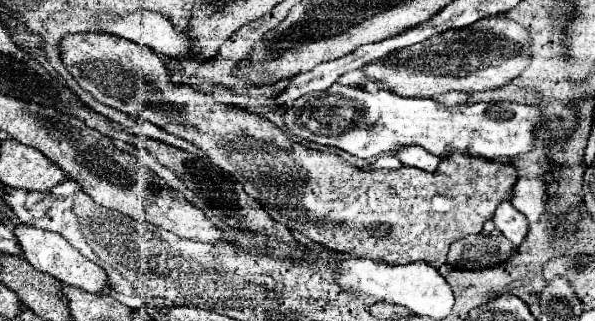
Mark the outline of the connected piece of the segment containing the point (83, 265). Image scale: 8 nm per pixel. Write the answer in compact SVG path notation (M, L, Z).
M18 224L16 226L16 238L22 246L22 256L26 256L26 260L40 272L46 272L54 278L58 278L64 284L70 284L74 288L80 288L84 292L92 292L92 294L104 294L108 290L112 290L108 274L104 268L100 268L98 264L94 264L92 260L88 260L86 256L82 256L68 240L64 240L60 234L56 232L48 232L48 230L40 230L34 226L24 226Z

